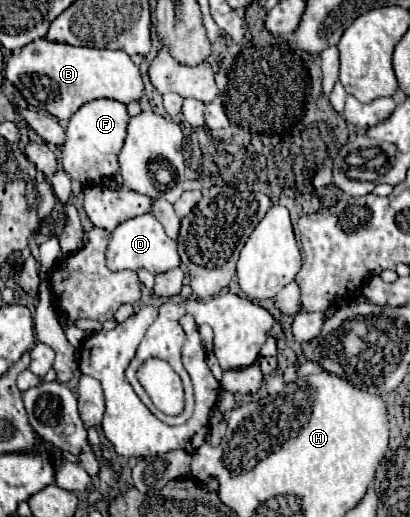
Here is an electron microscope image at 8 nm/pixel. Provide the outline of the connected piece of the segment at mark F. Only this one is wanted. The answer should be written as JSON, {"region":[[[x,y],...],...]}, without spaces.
{"region":[[[100,98],[80,106],[68,122],[66,144],[62,146],[64,172],[82,186],[100,184],[118,172],[118,150],[126,138],[128,110],[122,102],[112,98]]]}

